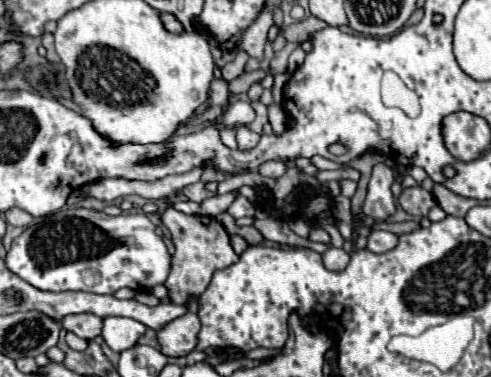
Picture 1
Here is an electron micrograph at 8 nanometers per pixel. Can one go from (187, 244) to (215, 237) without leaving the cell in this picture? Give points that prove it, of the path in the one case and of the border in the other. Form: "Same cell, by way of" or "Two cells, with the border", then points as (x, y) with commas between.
Same cell, by way of (198, 230)

